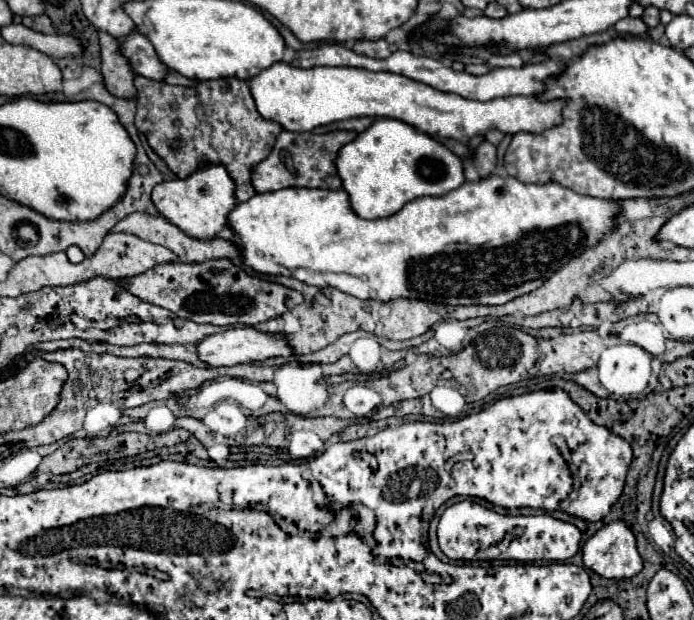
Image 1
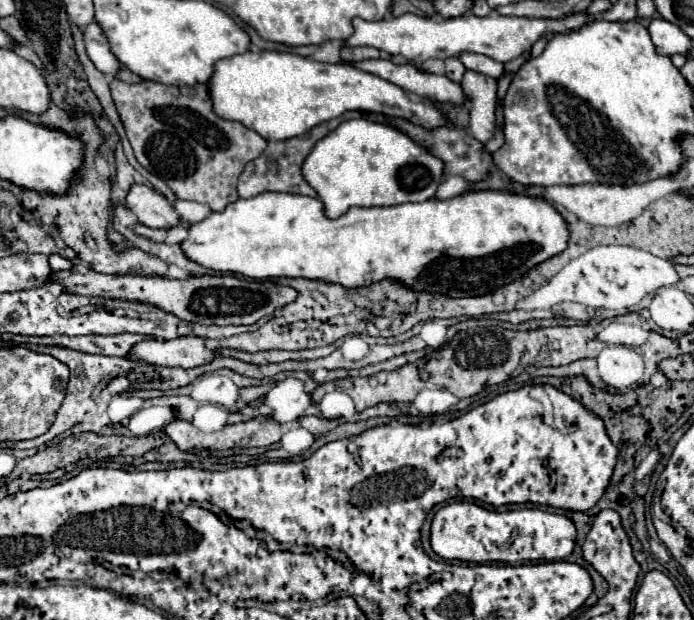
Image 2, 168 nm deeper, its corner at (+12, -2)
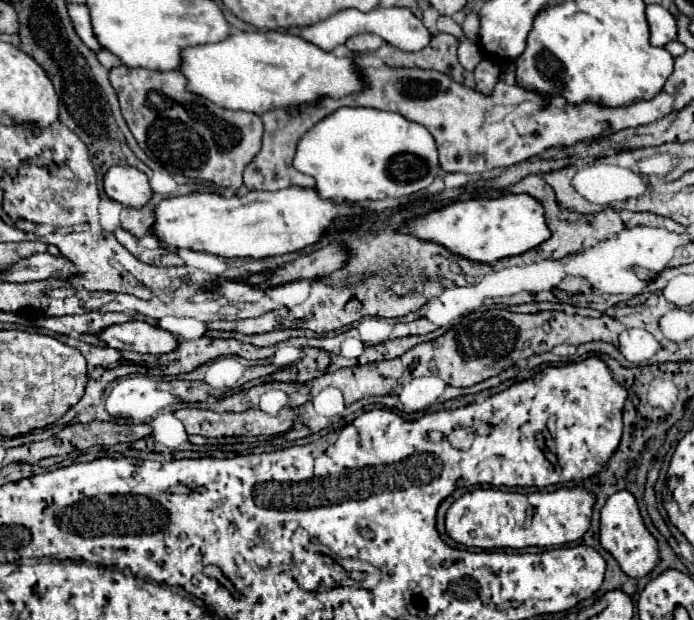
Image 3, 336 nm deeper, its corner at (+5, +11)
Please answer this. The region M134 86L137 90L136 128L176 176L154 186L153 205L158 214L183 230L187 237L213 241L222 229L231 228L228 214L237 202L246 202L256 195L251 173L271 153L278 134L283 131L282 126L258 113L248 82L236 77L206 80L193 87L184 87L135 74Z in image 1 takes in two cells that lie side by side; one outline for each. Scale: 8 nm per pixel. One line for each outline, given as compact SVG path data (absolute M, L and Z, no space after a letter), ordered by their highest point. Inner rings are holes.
M135 74L134 86L137 90L136 128L174 176L185 178L203 164L221 163L236 182L237 202L246 202L256 195L251 173L271 153L283 128L258 113L246 80L231 77L184 87Z
M221 163L203 164L185 178L163 180L154 186L151 197L158 214L183 230L187 237L199 238L202 241L213 241L218 238L222 229L231 228L228 214L237 205L236 182Z

